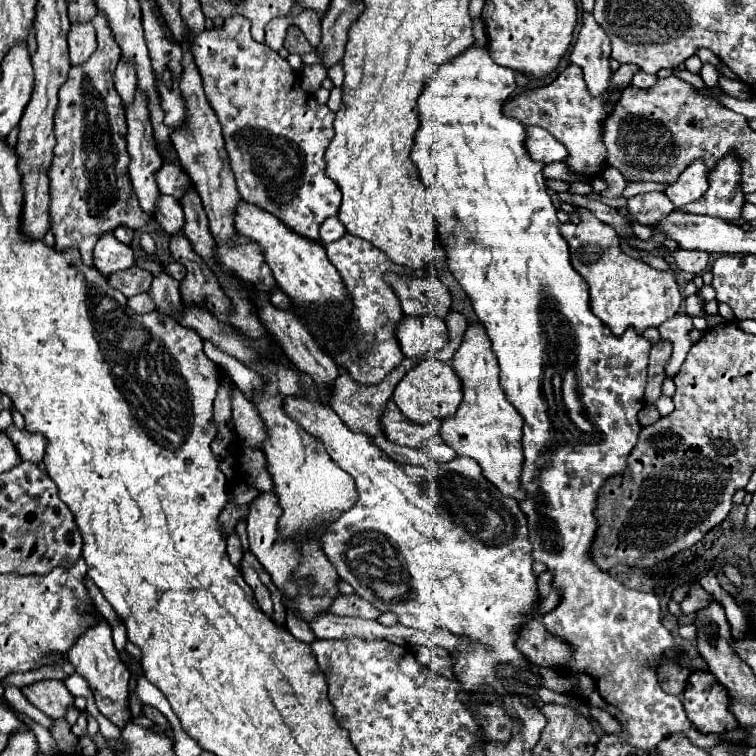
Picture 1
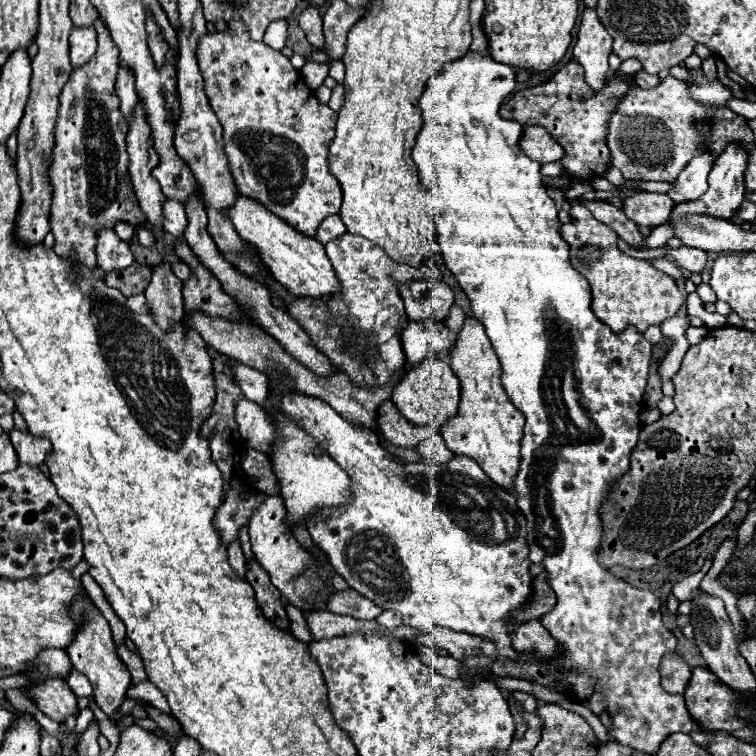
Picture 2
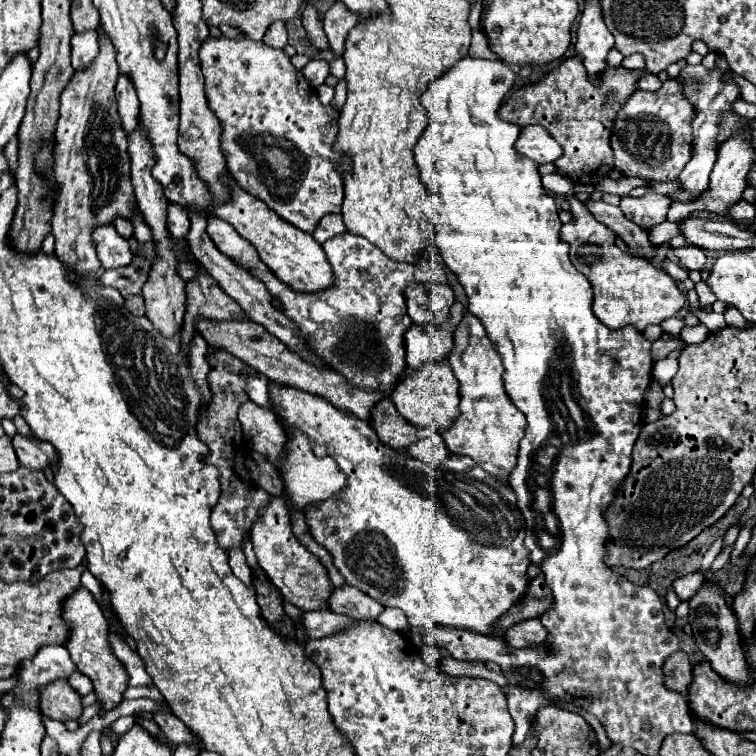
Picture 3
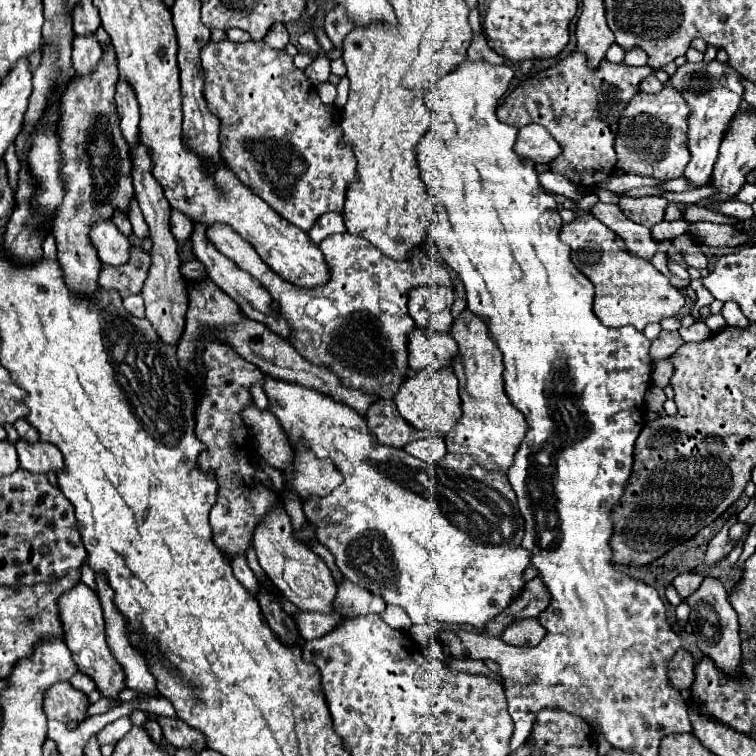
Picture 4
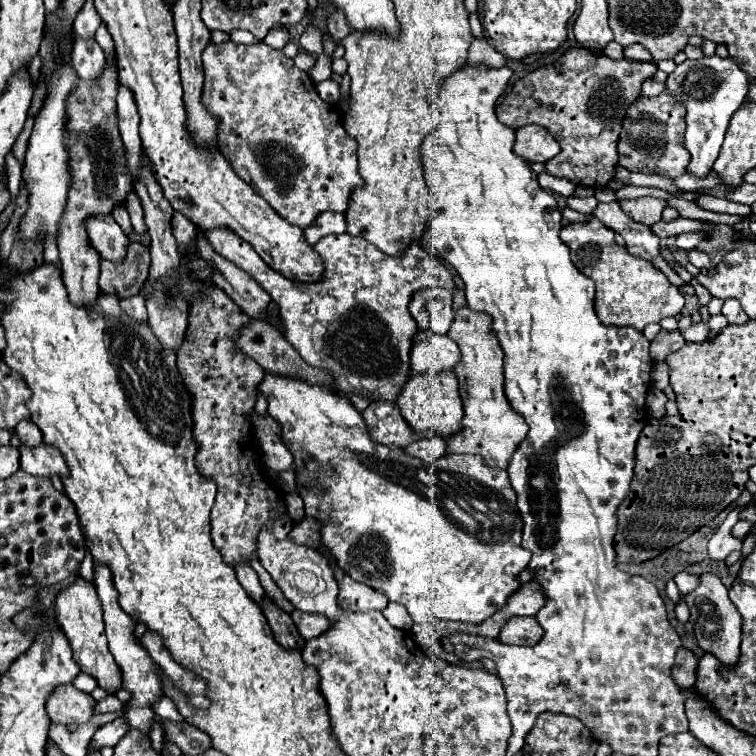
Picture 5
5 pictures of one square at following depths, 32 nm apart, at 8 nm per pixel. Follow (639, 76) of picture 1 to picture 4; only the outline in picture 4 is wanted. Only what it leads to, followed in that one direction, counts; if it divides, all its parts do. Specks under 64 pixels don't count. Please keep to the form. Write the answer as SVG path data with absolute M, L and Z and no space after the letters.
M652 74L652 76L648 76L648 78L644 78L640 82L640 90L642 92L648 92L648 94L656 94L656 92L662 90L662 82Z

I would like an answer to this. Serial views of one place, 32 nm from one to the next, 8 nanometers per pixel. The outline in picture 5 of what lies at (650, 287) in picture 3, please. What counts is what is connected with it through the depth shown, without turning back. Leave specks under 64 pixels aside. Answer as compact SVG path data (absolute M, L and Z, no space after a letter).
M590 216L586 222L568 224L560 232L562 242L570 248L574 266L596 284L596 316L606 326L634 326L644 330L650 322L660 322L666 316L678 316L684 306L682 292L670 284L670 280L656 270L650 262L632 256L624 246L614 242L614 232L600 220Z

